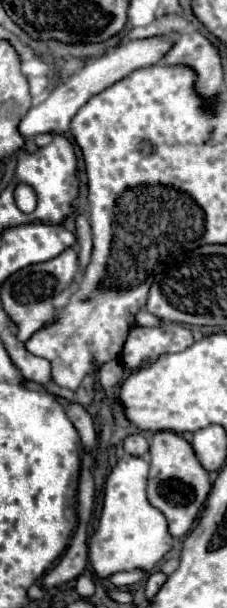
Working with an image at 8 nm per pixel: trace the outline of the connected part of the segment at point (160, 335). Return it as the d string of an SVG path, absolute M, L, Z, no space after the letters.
M163 322L159 326L135 326L123 346L121 362L129 370L153 364L161 354L181 352L195 342L193 332L181 324Z

